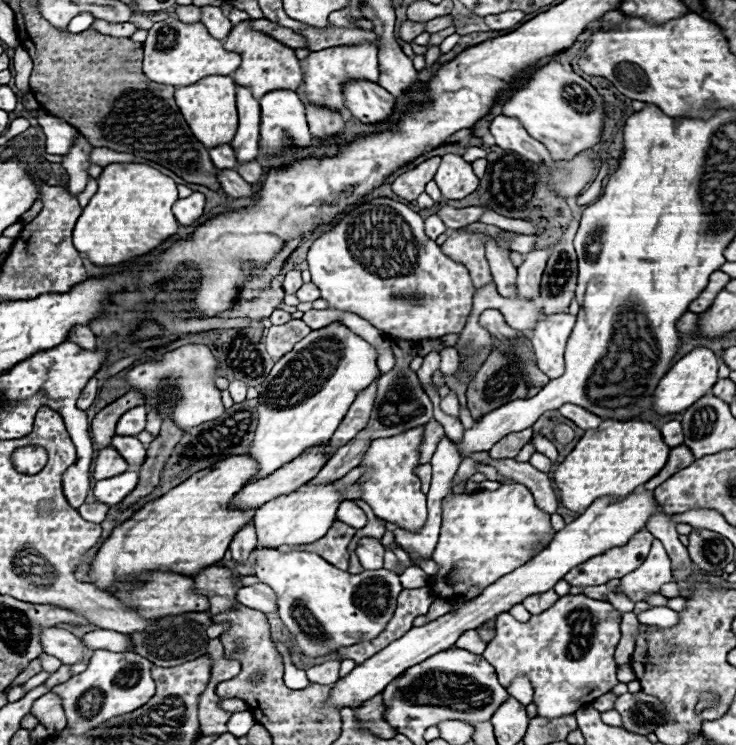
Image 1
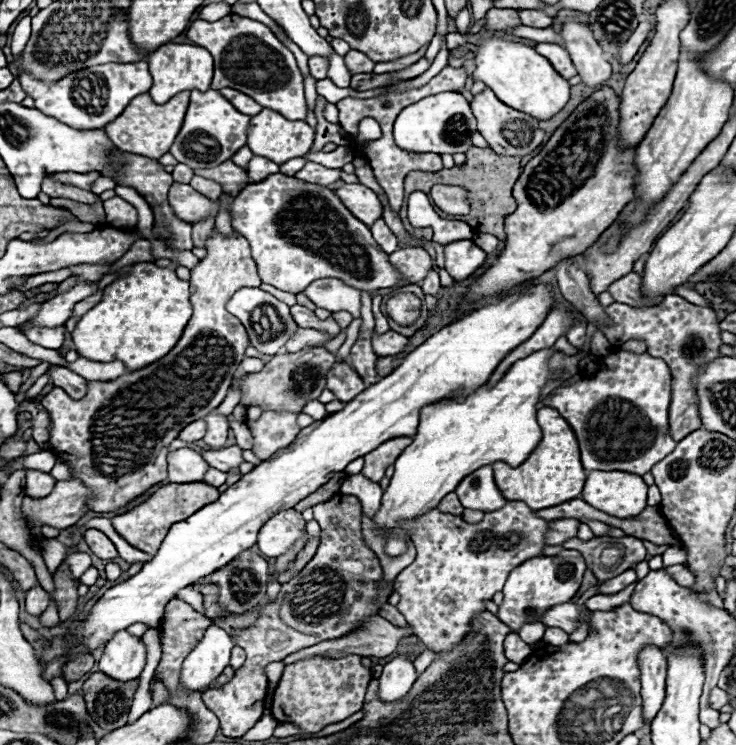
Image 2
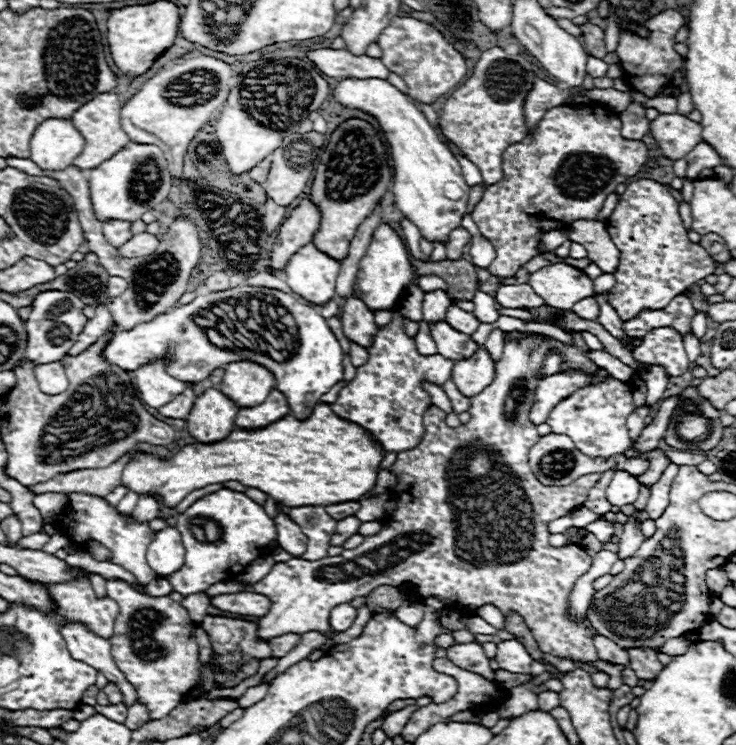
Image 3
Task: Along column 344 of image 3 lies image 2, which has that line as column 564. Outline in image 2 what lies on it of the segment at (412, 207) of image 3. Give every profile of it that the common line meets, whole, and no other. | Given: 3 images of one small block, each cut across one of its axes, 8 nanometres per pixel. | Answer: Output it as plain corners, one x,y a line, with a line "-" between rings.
486,38
476,48
478,48
478,54
474,56
476,70
472,78
482,80
488,88
492,88
494,94
506,106
530,114
532,118
538,120
550,120
570,100
568,80
564,80
552,68
552,64
544,56
540,56
534,48
518,42
498,40
498,38

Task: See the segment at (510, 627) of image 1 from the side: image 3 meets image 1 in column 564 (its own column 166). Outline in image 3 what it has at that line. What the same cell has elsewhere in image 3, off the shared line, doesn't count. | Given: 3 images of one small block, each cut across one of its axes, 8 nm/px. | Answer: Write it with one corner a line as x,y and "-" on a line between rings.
120,578
106,580
106,588
108,596
120,606
118,622
114,622
114,638
110,640
114,662
126,680
134,684
138,702
150,710
150,720
164,718
200,682
202,662
194,638
196,624
190,620
186,608
168,596
144,596

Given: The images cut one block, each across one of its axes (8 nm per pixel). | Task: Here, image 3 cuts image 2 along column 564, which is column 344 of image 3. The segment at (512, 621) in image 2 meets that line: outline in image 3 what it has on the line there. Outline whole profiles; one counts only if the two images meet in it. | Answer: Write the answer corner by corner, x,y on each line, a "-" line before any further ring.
526,338
520,342
506,342
504,354
496,364
494,382
472,398
472,408
468,410
472,418
468,424
450,428
444,422
444,412
430,406
424,418
426,434
422,436
422,442
414,450
400,452
396,462
388,468
398,478
394,486
398,498
396,510
382,524
382,530
374,536
364,536
364,542
358,548
344,550
340,556
326,556
314,562
300,558
278,562
270,574
252,588
274,600
270,614
262,616
258,622
258,636
268,640
286,632
306,634
312,630
326,634
330,630
330,610
334,606
350,602
356,596
366,596
374,588
388,584
412,588
420,598
436,596
444,606
454,606
454,610
462,610
464,614
474,614
474,610
486,602
498,606
504,614
514,610
524,616
526,626
532,630
534,640
544,654
572,662
596,660
592,628
574,624
568,618
568,596
574,582
588,572
592,558
580,546
552,548
548,544
548,524
582,506
590,488
600,480
600,474
578,478
574,486
554,488
542,486
528,466
528,452
540,438
536,426
530,426
528,412
534,398
534,384
538,384
536,372
546,358
546,342
542,340

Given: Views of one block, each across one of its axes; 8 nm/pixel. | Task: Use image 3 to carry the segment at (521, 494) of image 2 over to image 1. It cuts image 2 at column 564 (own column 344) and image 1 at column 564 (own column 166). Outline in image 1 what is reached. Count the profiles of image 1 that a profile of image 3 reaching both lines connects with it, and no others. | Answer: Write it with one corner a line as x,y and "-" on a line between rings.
604,420
598,428
586,430
576,448
554,470
560,504
568,510
584,512
596,498
626,498
664,468
668,454
670,446
664,444
660,430
650,422

